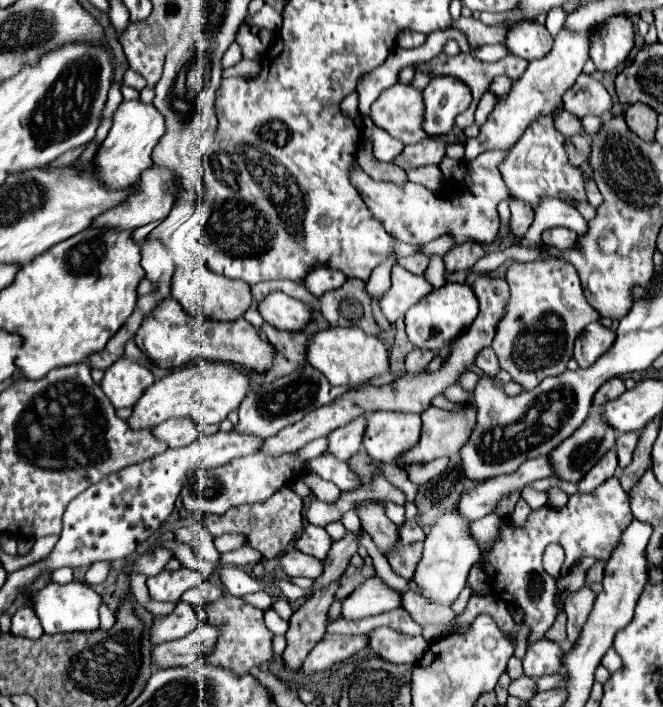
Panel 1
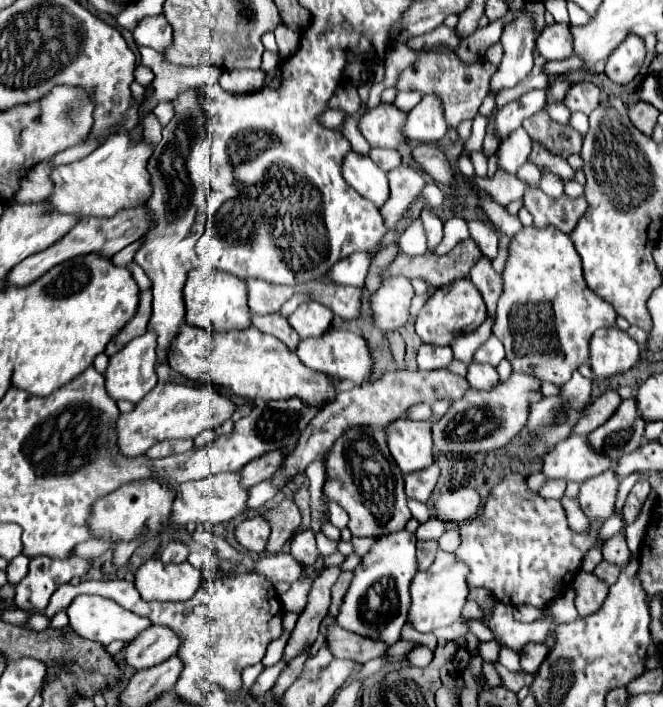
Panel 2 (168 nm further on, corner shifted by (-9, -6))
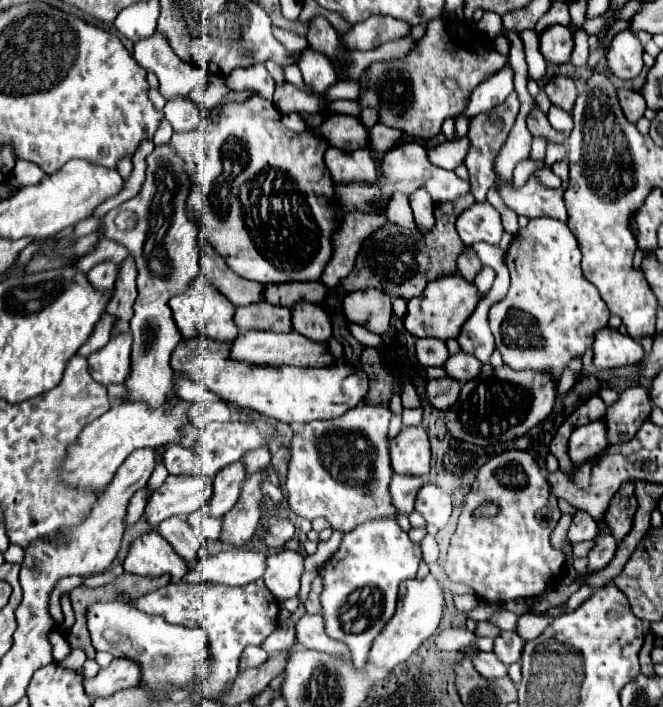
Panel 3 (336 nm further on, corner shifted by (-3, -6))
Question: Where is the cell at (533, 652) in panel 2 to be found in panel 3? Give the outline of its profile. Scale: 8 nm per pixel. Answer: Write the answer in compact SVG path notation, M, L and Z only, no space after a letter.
M500 632L500 636L494 640L494 654L506 666L522 658L522 648L524 648L524 642L522 638L518 638L516 632Z

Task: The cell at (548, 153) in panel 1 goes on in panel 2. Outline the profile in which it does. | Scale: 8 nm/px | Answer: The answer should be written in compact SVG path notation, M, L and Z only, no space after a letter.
M534 142L532 144L532 152L528 156L528 160L532 164L536 164L540 168L540 172L552 172L556 176L562 178L562 182L574 180L574 170L568 166L568 162L564 158L560 158L560 154L552 154L544 144Z

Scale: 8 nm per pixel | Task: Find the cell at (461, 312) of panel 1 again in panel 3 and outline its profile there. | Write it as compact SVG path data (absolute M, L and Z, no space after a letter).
M460 274L436 278L434 282L428 282L426 290L420 296L408 300L408 312L402 322L404 328L418 338L440 338L440 340L456 338L462 324L474 312L478 300L480 300L478 288L472 282L466 282Z

